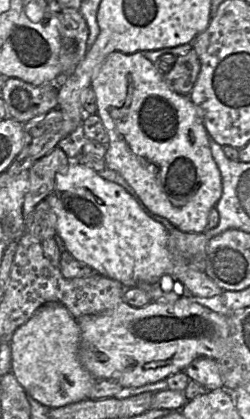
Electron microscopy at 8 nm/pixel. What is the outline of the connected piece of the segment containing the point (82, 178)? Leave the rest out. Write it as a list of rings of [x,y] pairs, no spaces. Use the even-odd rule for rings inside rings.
[[[69,162],[67,171],[57,175],[53,191],[45,198],[56,216],[56,232],[64,241],[66,250],[78,261],[99,274],[120,281],[126,288],[139,284],[154,284],[161,276],[169,275],[183,283],[195,297],[213,297],[223,290],[204,272],[190,265],[169,246],[167,229],[151,218],[120,185],[105,180],[89,167]]]

